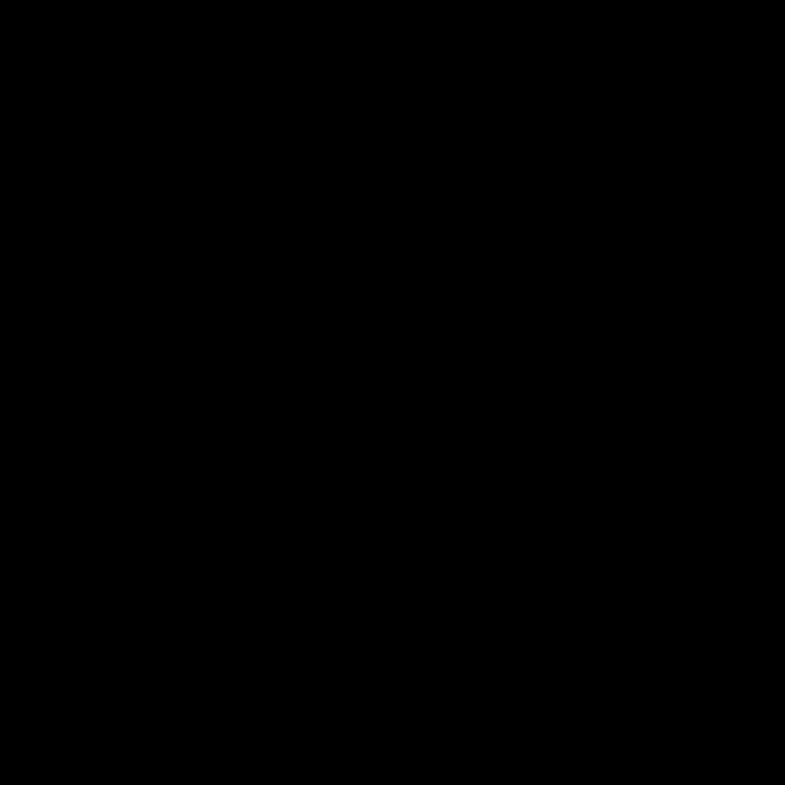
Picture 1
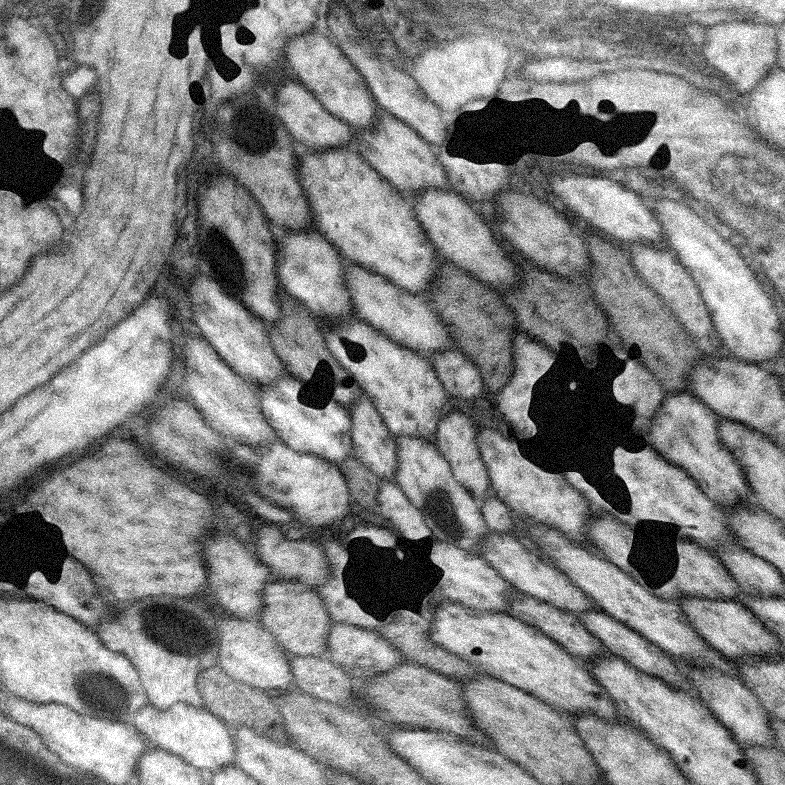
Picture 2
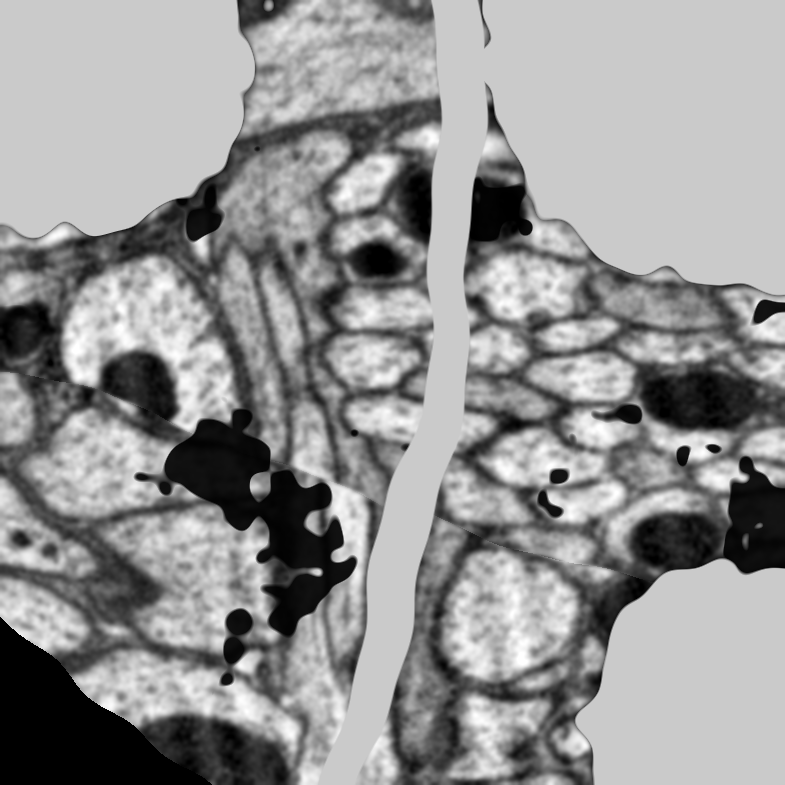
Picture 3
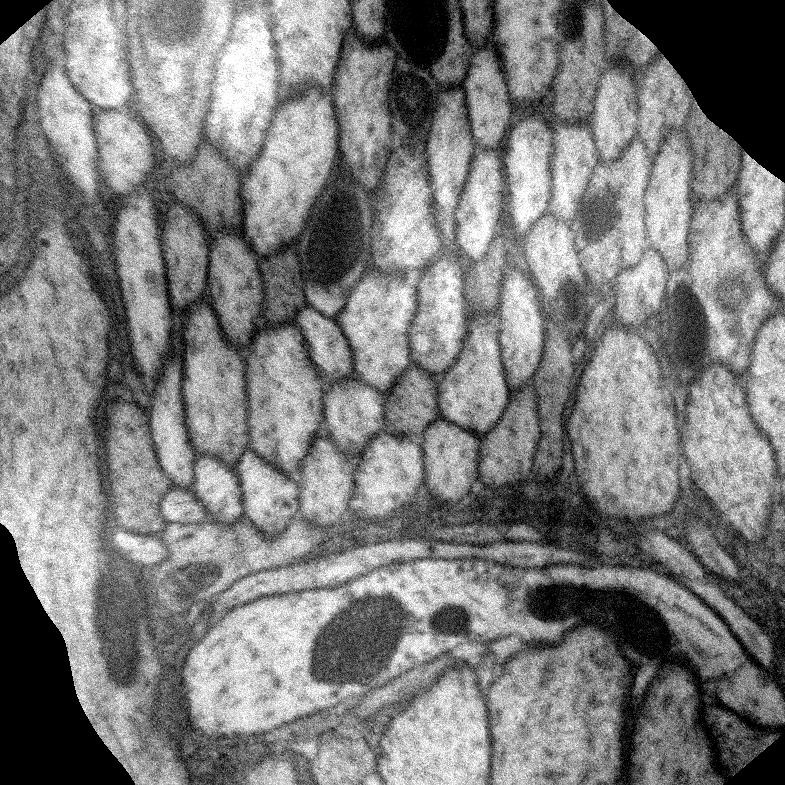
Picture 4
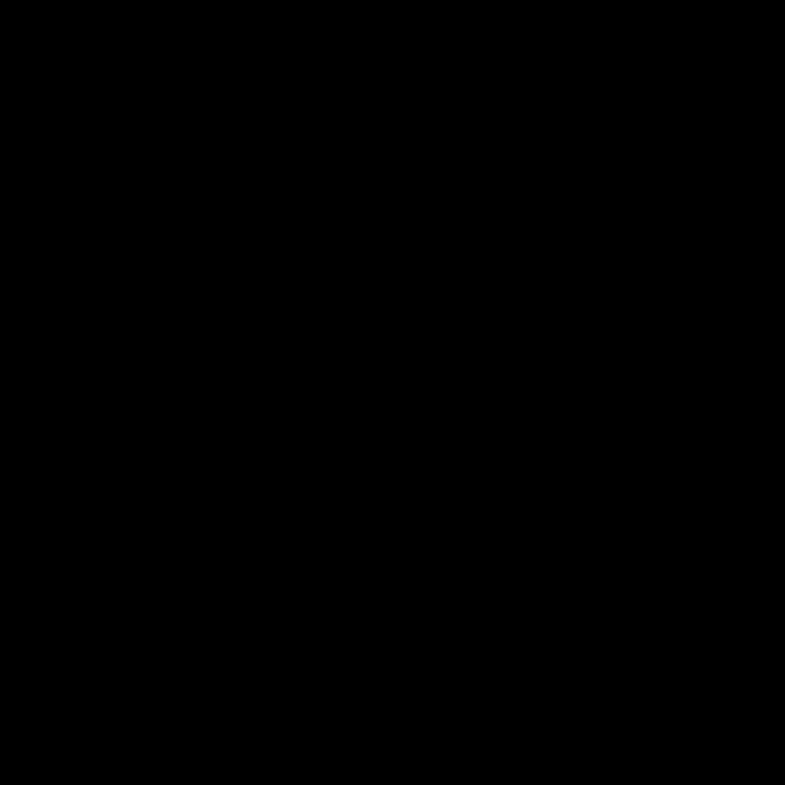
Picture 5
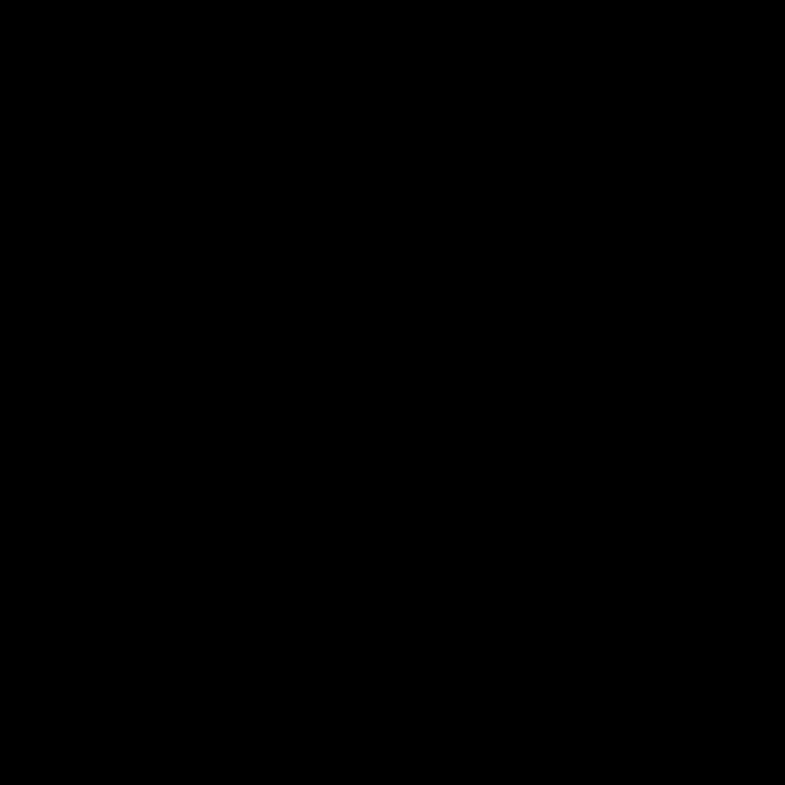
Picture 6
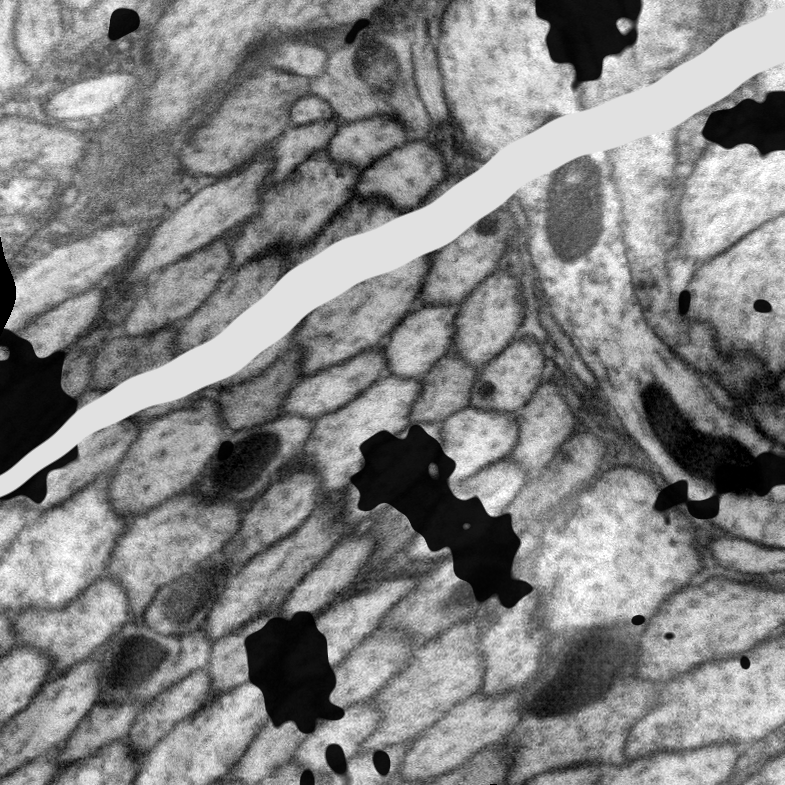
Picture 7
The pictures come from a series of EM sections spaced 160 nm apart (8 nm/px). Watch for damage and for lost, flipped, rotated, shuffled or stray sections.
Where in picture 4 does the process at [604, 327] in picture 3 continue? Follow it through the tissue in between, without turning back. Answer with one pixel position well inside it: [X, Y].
[329, 350]

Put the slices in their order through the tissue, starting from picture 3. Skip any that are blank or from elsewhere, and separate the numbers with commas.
3, 4, 7, 2

